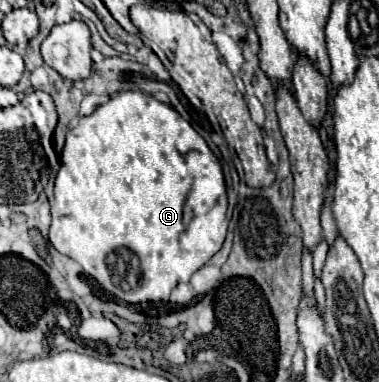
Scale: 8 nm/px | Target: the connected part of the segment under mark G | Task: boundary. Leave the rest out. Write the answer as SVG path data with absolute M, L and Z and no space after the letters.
M118 92L106 104L98 106L90 116L80 116L72 122L66 134L64 150L60 154L61 167L55 179L54 200L50 202L52 221L48 240L64 256L76 260L83 273L92 276L104 290L124 300L126 304L140 302L166 302L170 292L180 282L190 282L190 276L202 268L224 244L228 219L226 217L228 199L224 174L218 158L208 148L204 138L170 106L158 102L154 96L144 92Z

